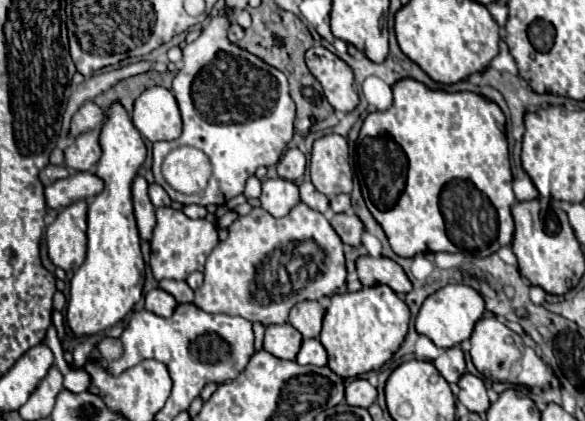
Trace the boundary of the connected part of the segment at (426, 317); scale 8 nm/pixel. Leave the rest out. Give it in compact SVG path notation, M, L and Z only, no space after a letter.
M446 285L438 289L434 295L430 295L420 307L420 313L416 317L416 331L420 335L426 335L436 347L454 347L470 337L474 323L482 317L482 313L484 299L476 289L468 285Z

